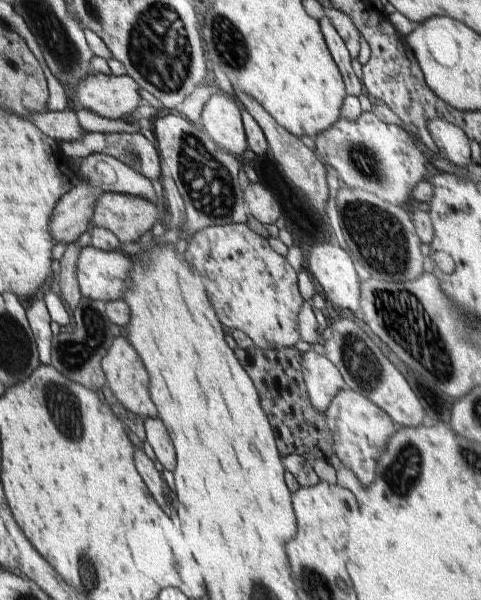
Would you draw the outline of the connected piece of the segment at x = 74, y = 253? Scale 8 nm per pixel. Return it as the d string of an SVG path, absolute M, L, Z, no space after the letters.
M79 241L70 242L59 259L61 266L60 273L60 292L59 296L63 297L72 310L75 310L82 294L78 282L78 263L80 262L81 244Z

